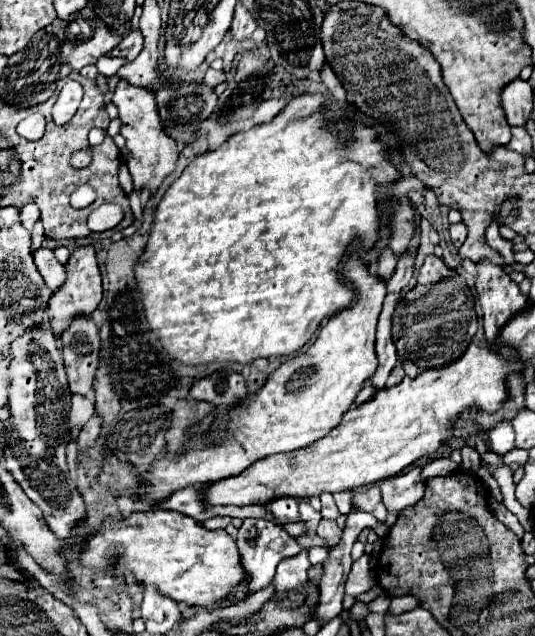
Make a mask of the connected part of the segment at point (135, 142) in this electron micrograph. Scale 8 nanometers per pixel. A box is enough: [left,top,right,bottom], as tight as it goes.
[112,81,180,195]

